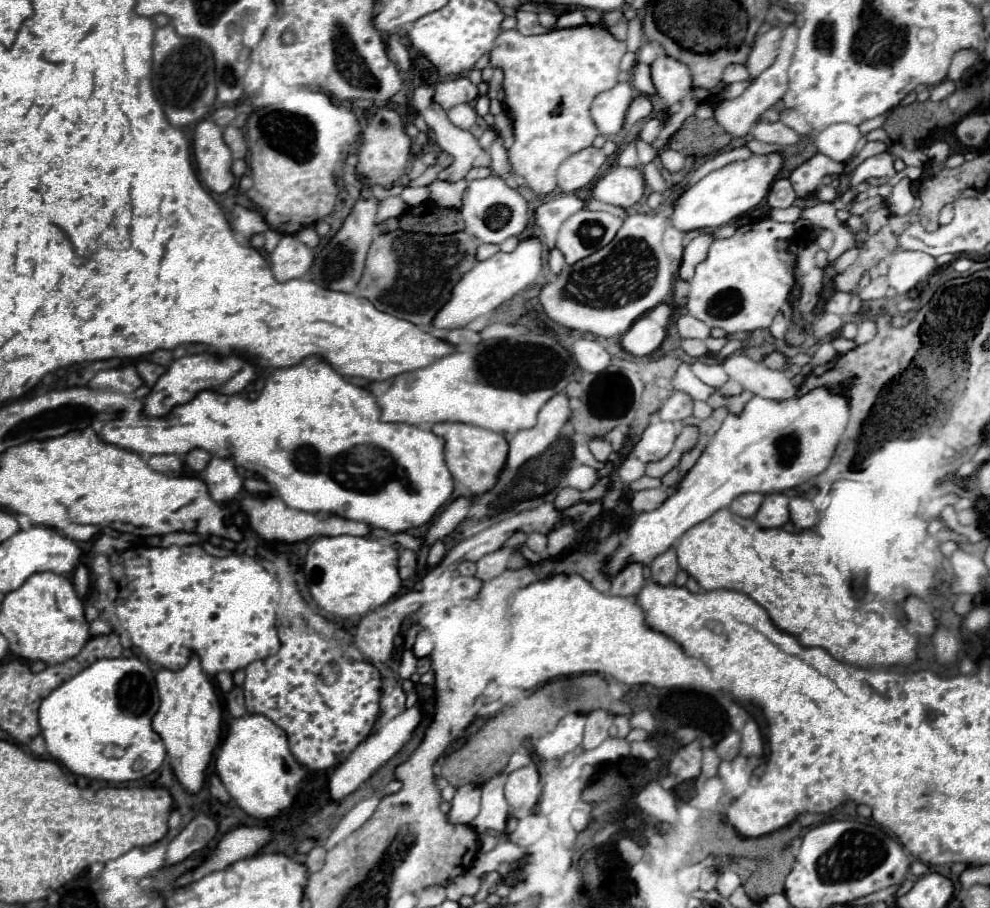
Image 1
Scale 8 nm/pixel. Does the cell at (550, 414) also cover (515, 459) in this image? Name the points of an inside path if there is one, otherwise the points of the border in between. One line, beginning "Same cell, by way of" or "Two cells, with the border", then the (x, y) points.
Same cell, by way of (545, 441)

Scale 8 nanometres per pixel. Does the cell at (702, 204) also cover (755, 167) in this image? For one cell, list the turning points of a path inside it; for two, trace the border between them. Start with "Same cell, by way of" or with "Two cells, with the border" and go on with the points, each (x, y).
Same cell, by way of (729, 190)

